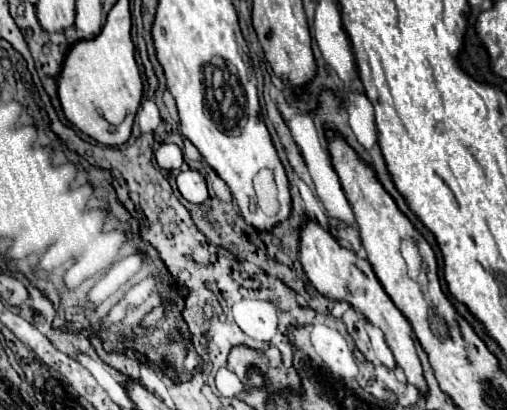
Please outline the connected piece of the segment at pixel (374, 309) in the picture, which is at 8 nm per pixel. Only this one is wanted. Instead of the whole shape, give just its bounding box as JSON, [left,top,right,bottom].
[299,222,427,394]

